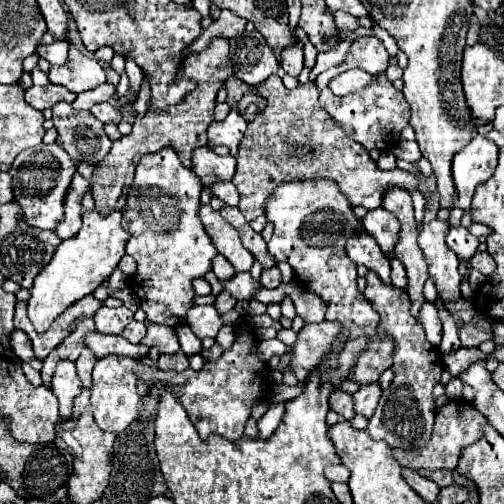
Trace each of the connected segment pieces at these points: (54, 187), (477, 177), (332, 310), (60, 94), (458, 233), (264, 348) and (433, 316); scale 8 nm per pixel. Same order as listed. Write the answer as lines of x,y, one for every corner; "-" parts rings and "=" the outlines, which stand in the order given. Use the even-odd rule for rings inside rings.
40,143
34,149
22,151
14,159
14,163
8,171
12,177
14,201
20,205
20,209
24,213
24,221
30,227
54,231
58,227
58,223
64,219
64,197
66,197
72,177
76,173
76,165
78,165
78,161
70,161
68,153
56,143
54,145
=
474,135
474,141
470,141
462,151
458,151
454,155
452,177
454,177
454,183
456,183
456,191
458,191
458,203
456,205
460,209
464,209
464,211
470,209
474,189
480,183
486,183
494,175
496,165
498,165
498,147
492,141
488,141
484,135
=
330,181
284,183
270,195
270,201
266,203
266,217
274,223
274,235
268,241
268,253
276,261
286,261
294,269
296,281
302,285
302,289
318,295
326,303
326,319
340,321
342,329
346,329
346,339
354,339
360,335
376,337
380,317
374,307
366,301
366,297
360,297
360,291
356,287
356,265
346,255
346,241
358,233
360,221
352,213
352,205
338,191
338,187
=
48,83
46,87
30,87
26,91
26,103
38,111
42,109
52,109
56,103
60,101
68,101
72,103
76,99
76,95
72,91
68,91
66,87
62,85
52,85
=
450,227
450,233
446,235
448,247
458,255
460,261
470,261
474,253
478,251
478,239
466,229
466,227
=
266,339
266,341
258,343
258,355
266,363
270,361
270,357
274,357
274,355
282,357
286,351
288,351
288,347
280,339
=
424,303
422,305
420,315
418,315
418,323
426,331
428,341
434,347
438,347
440,345
440,339
442,339
442,323
440,323
440,317
438,317
438,311
436,311
434,303

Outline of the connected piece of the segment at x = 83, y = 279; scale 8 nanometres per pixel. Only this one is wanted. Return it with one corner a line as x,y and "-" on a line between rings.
96,209
84,211
78,235
62,241
52,261
38,273
38,277
34,279
34,287
30,289
32,295
28,299
28,317
38,333
44,333
52,325
54,317
62,313
62,309
82,299
84,295
94,293
94,289
102,285
102,281
108,279
110,273
118,267
124,255
124,245
130,239
130,233
120,225
122,213
122,209
108,215
102,215

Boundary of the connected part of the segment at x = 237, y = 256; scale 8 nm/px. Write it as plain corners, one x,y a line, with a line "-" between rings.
202,205
200,207
200,221
208,233
208,237
212,239
214,247
218,249
220,255
224,255
232,267
240,273
240,271
250,271
254,257
248,249
244,249
238,231
226,223
226,219
220,215
220,211
214,211
210,205

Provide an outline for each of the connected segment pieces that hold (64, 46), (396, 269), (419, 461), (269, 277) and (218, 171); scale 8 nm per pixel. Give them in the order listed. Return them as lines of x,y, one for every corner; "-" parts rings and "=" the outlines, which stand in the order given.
56,41
52,45
38,45
36,53
50,65
64,65
68,57
68,41
=
394,257
394,259
390,261
390,267
392,267
392,281
394,281
394,285
400,287
400,289
404,289
404,287
406,287
406,273
404,273
402,263
=
450,401
436,411
436,423
434,423
432,439
428,441
428,445
422,447
420,451
394,449
394,457
398,457
398,461
408,469
418,469
418,467
424,467
424,469
456,469
458,459
460,459
460,451
466,445
478,441
478,437
482,435
482,425
486,425
486,419
470,403
=
272,267
272,269
264,269
262,271
262,277
260,277
260,285
262,287
268,287
268,289
274,289
282,283
282,277
280,277
280,269
278,267
=
208,145
194,149
194,165
192,171
200,177
202,185
208,187
210,181
214,181
216,177
230,181
236,169
236,159
228,154
225,156
216,155

